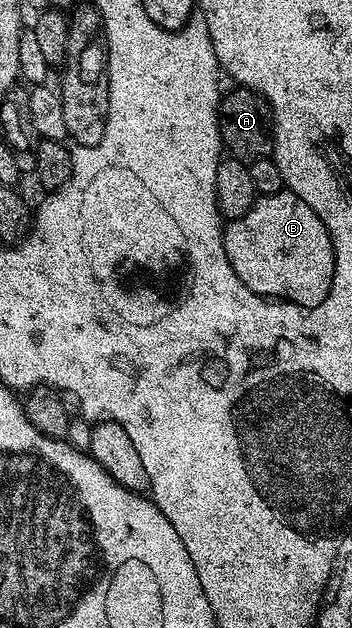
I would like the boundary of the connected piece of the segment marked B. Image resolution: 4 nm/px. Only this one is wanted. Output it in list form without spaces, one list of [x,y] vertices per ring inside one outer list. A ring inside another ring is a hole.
[[[282,190],[260,195],[244,216],[230,221],[224,227],[223,241],[229,266],[233,266],[233,274],[237,274],[237,278],[241,278],[241,282],[245,282],[245,286],[249,286],[249,290],[259,296],[302,308],[312,308],[325,302],[331,289],[331,275],[335,272],[335,251],[331,248],[331,235],[327,233],[324,217],[316,214],[310,204],[297,194]]]

